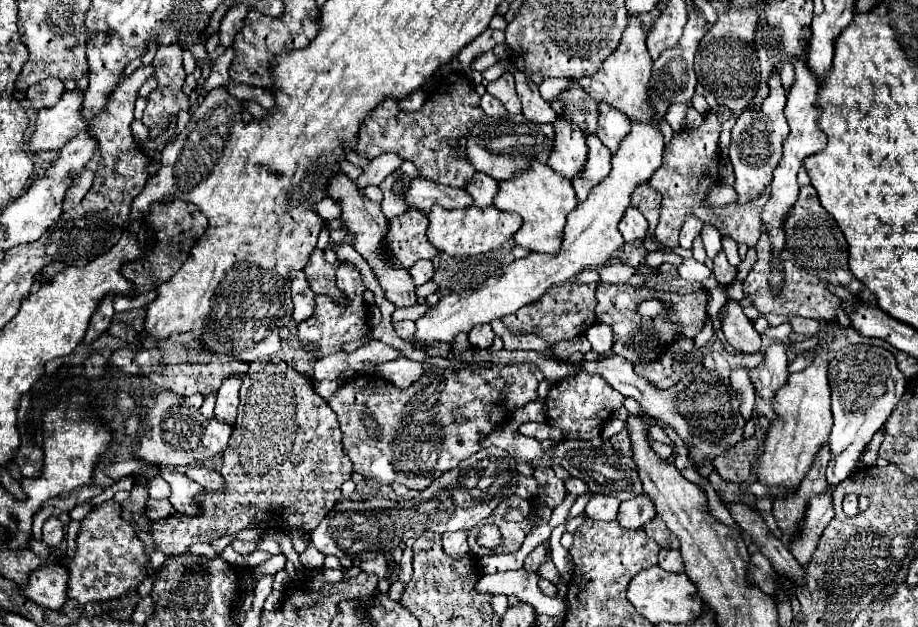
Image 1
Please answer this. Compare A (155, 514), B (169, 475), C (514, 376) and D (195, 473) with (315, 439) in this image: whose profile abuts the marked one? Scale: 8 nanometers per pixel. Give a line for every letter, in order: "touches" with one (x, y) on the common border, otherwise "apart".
A: touches (163, 519)
B: touches (199, 505)
C: touches (341, 435)
D: touches (219, 490)

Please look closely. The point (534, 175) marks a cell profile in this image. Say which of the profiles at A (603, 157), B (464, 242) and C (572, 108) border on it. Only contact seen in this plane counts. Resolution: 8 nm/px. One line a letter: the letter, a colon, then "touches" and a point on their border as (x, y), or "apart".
A: touches (574, 192)
B: touches (505, 210)
C: apart

